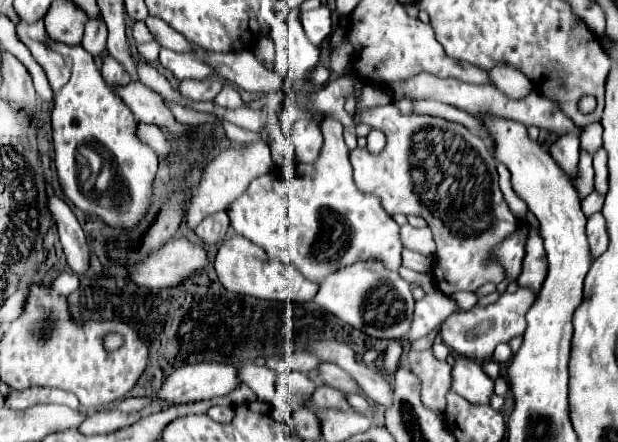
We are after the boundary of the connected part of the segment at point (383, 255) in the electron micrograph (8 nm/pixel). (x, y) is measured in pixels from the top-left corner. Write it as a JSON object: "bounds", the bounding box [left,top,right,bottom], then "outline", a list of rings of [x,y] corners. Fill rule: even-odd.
{"bounds":[227,118,403,282],"outline":[[[325,118],[321,132],[323,148],[317,162],[297,164],[287,178],[279,172],[255,178],[245,194],[227,208],[231,226],[261,246],[269,258],[291,264],[313,282],[365,258],[377,258],[389,270],[397,270],[403,250],[397,222],[385,214],[375,194],[365,194],[355,186],[341,122]]]}

